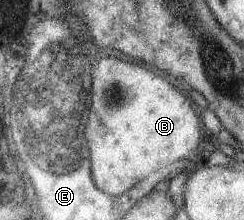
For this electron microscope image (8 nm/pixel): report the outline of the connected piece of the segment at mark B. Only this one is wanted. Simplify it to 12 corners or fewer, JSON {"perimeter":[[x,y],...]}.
{"perimeter":[[103,57],[85,135],[123,195],[201,143],[189,101],[144,63]]}

